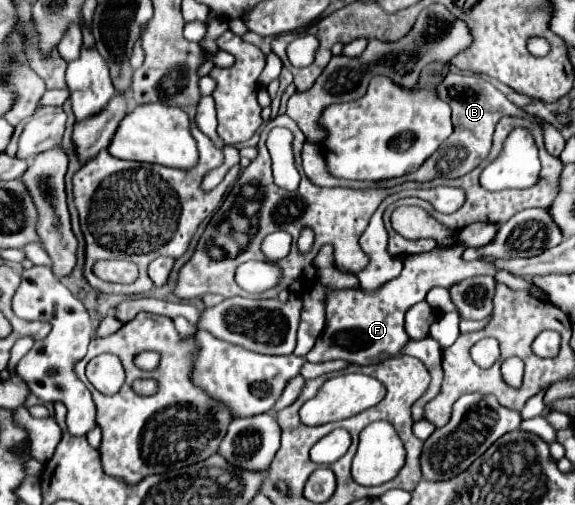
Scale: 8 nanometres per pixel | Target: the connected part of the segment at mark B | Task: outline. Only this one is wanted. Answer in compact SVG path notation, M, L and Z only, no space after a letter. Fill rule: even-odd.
M449 73L447 79L441 81L441 97L451 105L453 109L453 127L455 131L449 135L447 141L441 143L441 147L423 161L419 171L413 171L411 175L403 175L397 179L391 179L391 185L403 183L403 181L429 181L435 177L445 177L445 179L455 179L471 169L475 169L491 151L491 137L495 131L495 125L501 117L505 115L515 115L521 117L523 111L511 107L511 101L499 93L489 81L483 77L473 79L475 75L459 75L459 73Z

